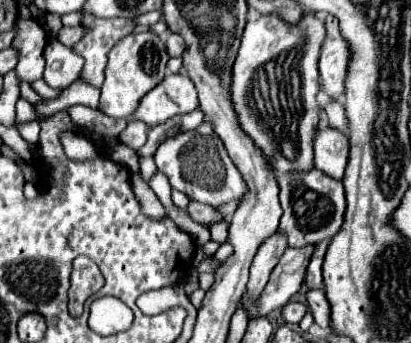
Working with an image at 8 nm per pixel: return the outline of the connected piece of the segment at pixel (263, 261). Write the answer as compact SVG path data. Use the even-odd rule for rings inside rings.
M274 232L274 236L270 236L270 240L264 240L254 256L252 268L250 268L250 282L248 282L248 294L252 298L258 298L258 294L262 292L262 288L268 282L268 276L272 272L272 268L278 264L282 252L286 250L286 236L282 236L282 232Z

